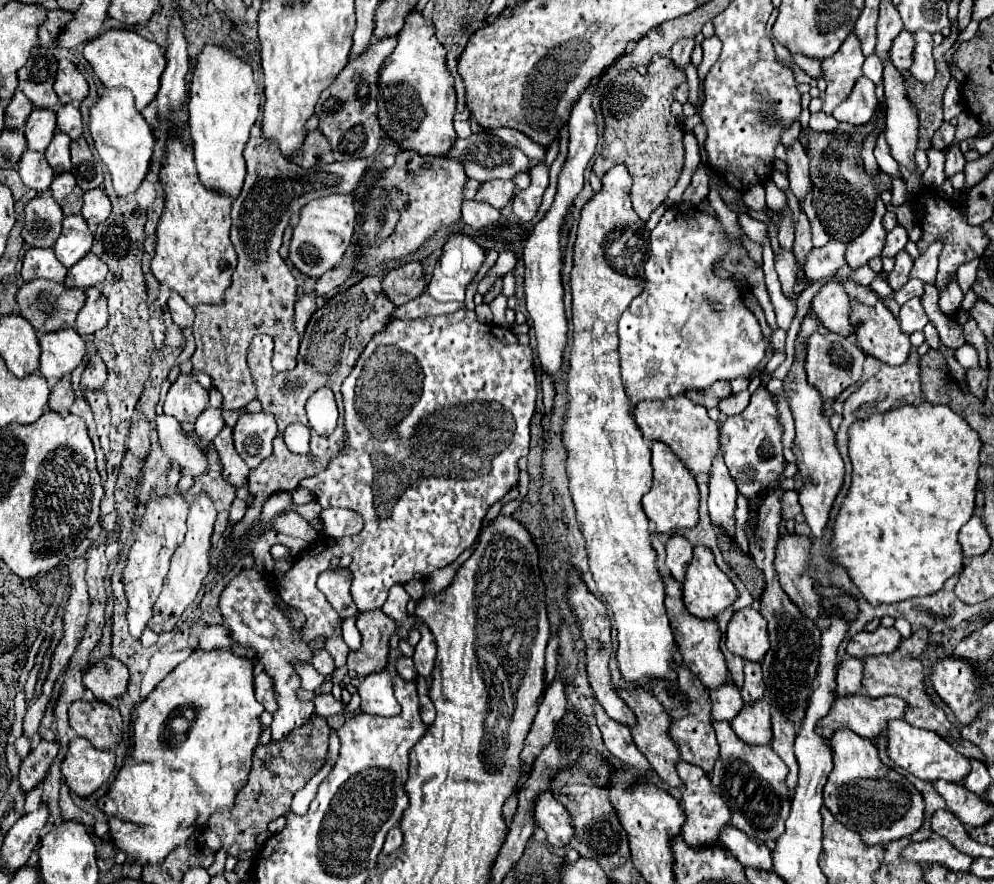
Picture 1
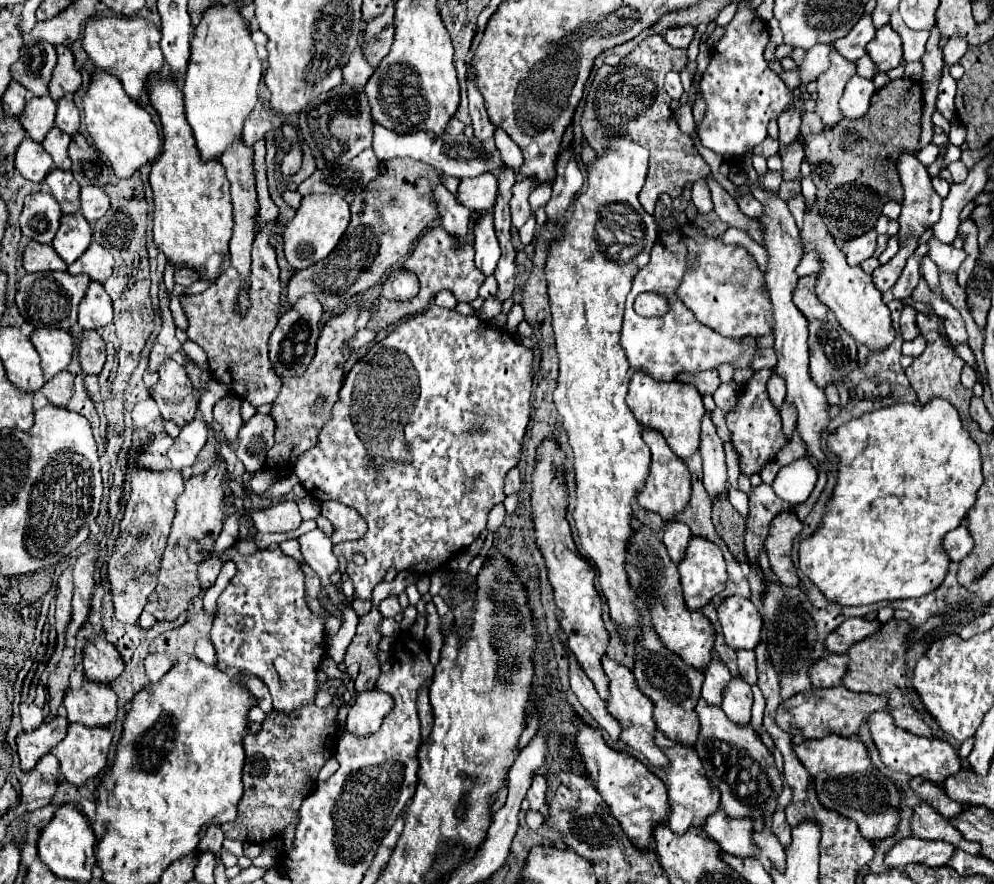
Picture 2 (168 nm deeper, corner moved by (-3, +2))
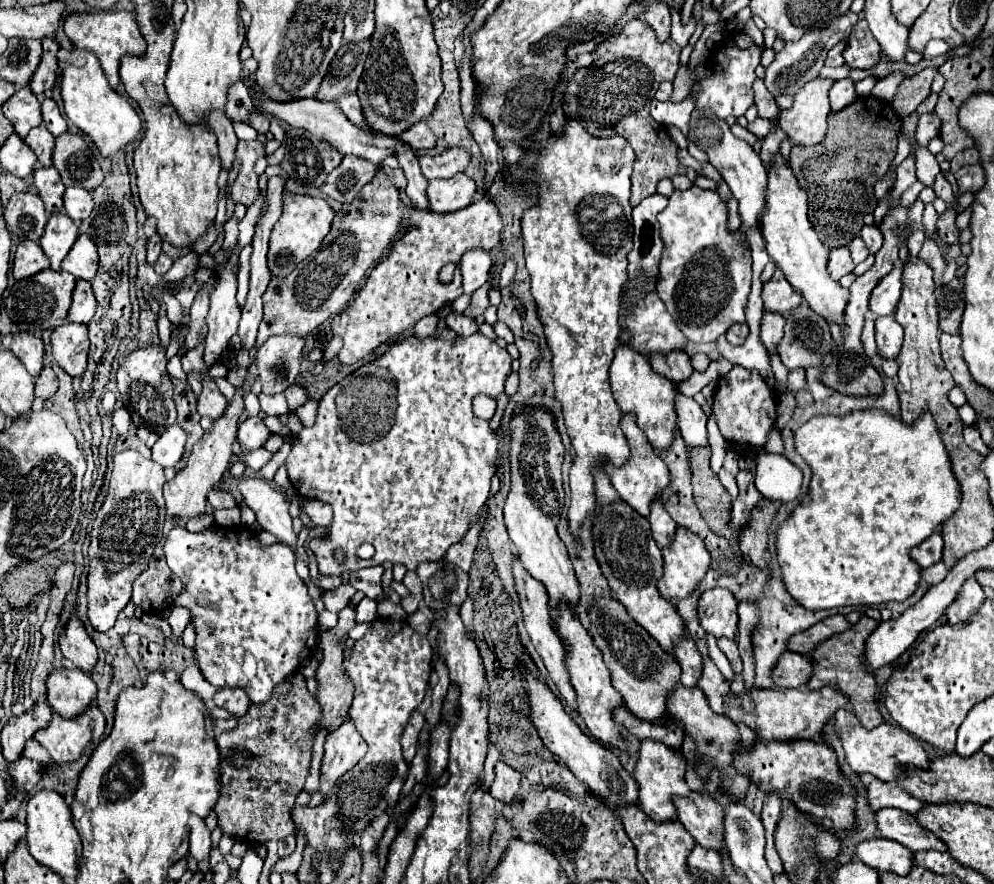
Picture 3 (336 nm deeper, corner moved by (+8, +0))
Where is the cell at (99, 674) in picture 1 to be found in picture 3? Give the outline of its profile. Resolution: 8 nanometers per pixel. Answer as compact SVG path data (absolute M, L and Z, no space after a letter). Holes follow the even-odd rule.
M72 615L66 629L60 633L58 637L60 643L60 651L66 659L70 659L78 669L90 673L98 661L98 653L96 653L96 645L92 643L92 639L88 637L82 621Z

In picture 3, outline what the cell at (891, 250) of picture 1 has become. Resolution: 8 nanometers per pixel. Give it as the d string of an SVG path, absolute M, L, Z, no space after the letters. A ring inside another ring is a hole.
M854 237L854 239L852 239L852 243L848 245L848 249L850 249L852 261L854 261L856 265L858 265L858 263L862 263L862 261L868 257L868 249L866 249L866 245L864 245L862 237Z

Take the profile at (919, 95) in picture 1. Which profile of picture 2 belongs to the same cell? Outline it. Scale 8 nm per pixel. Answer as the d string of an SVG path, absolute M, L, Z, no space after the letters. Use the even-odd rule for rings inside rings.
M901 77L889 81L883 89L875 93L871 99L871 111L863 115L863 119L841 119L839 125L825 129L817 135L805 137L805 157L811 165L811 179L817 185L817 209L831 231L835 241L849 241L855 239L869 229L875 227L875 219L881 215L881 209L887 201L903 201L903 187L899 181L899 173L895 167L897 157L903 151L917 151L919 149L919 135L921 135L921 115L923 115L923 89L921 81Z

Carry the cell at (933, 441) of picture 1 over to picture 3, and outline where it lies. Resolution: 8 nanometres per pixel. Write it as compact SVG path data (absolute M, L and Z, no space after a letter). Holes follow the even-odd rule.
M878 409L844 417L812 417L796 429L794 449L810 465L812 481L796 513L776 529L782 583L792 599L810 611L908 599L920 581L920 567L912 561L910 549L930 537L960 505L960 487L948 469L948 453L932 415L926 413L912 425L904 425Z

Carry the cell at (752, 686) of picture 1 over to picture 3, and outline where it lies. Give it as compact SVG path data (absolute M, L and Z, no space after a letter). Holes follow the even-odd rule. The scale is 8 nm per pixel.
M718 637L718 647L720 651L728 657L730 665L732 665L732 671L734 673L742 673L742 661L740 661L740 655L738 655L738 647L736 647L736 641L730 641L728 637Z

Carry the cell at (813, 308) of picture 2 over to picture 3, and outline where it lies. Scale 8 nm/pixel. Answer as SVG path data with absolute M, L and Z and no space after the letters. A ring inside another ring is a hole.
M776 269L774 275L770 277L770 281L764 283L762 301L764 301L764 309L766 309L766 311L784 315L788 309L796 309L796 305L800 305L802 297L800 297L800 293L794 291L794 287L784 279L784 273L782 273L780 269Z

